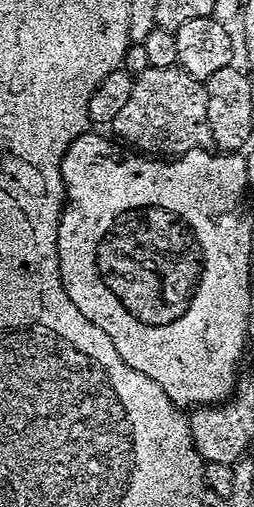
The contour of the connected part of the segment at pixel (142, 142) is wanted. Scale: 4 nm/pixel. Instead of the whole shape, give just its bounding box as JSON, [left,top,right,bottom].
[109,66,211,158]

